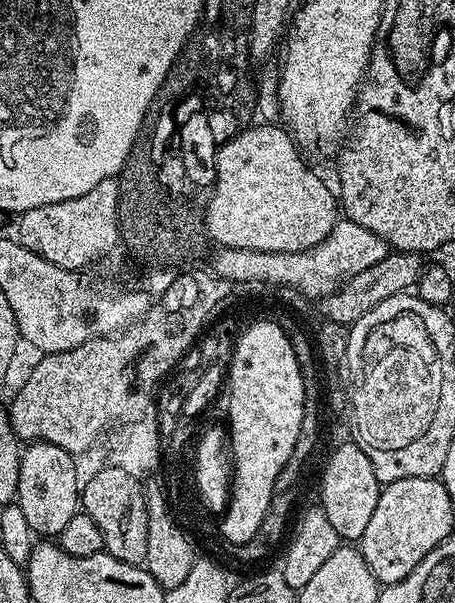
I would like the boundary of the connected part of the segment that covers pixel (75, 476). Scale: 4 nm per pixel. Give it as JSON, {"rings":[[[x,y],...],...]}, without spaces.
{"rings":[[[35,441],[22,448],[19,460],[21,461],[21,477],[19,478],[17,502],[21,513],[25,513],[29,521],[29,529],[33,529],[39,537],[59,536],[67,522],[81,511],[81,478],[79,479],[79,471],[75,468],[76,456],[57,445]]]}

